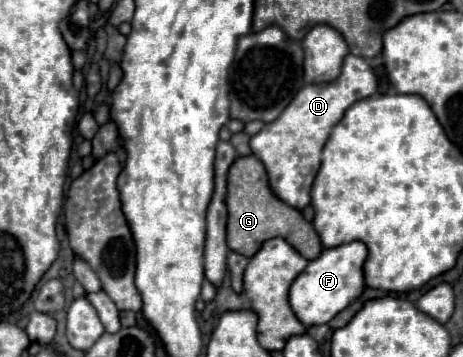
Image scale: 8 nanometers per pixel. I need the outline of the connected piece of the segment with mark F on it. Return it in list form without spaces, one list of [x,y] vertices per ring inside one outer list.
[[[352,241],[340,247],[324,249],[318,259],[312,259],[308,263],[308,267],[296,277],[296,281],[290,287],[290,307],[294,309],[302,325],[312,327],[328,323],[362,295],[366,287],[364,283],[366,257],[368,257],[368,247],[364,247],[364,243],[360,241]]]

